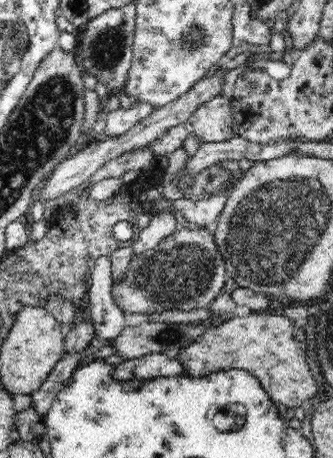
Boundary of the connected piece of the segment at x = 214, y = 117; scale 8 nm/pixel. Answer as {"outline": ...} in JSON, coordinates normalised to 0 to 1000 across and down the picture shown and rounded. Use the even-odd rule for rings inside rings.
{"outline":[[[652,207],[634,223],[598,234],[553,271],[568,293],[595,295],[610,312],[655,319],[661,310],[706,297],[697,284],[700,253],[694,221]]]}

